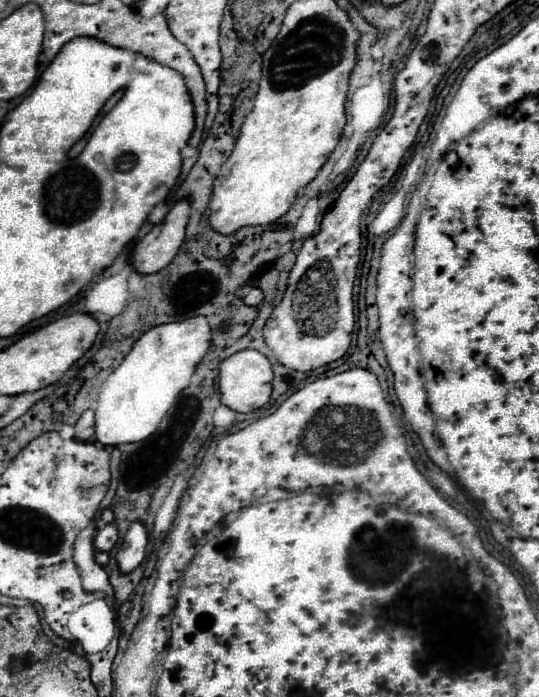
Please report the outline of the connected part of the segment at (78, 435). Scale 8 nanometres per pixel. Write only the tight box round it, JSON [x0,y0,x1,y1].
[75,411,95,441]

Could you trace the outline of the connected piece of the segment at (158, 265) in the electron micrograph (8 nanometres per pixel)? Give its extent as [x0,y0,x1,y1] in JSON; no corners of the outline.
[131,199,189,273]

